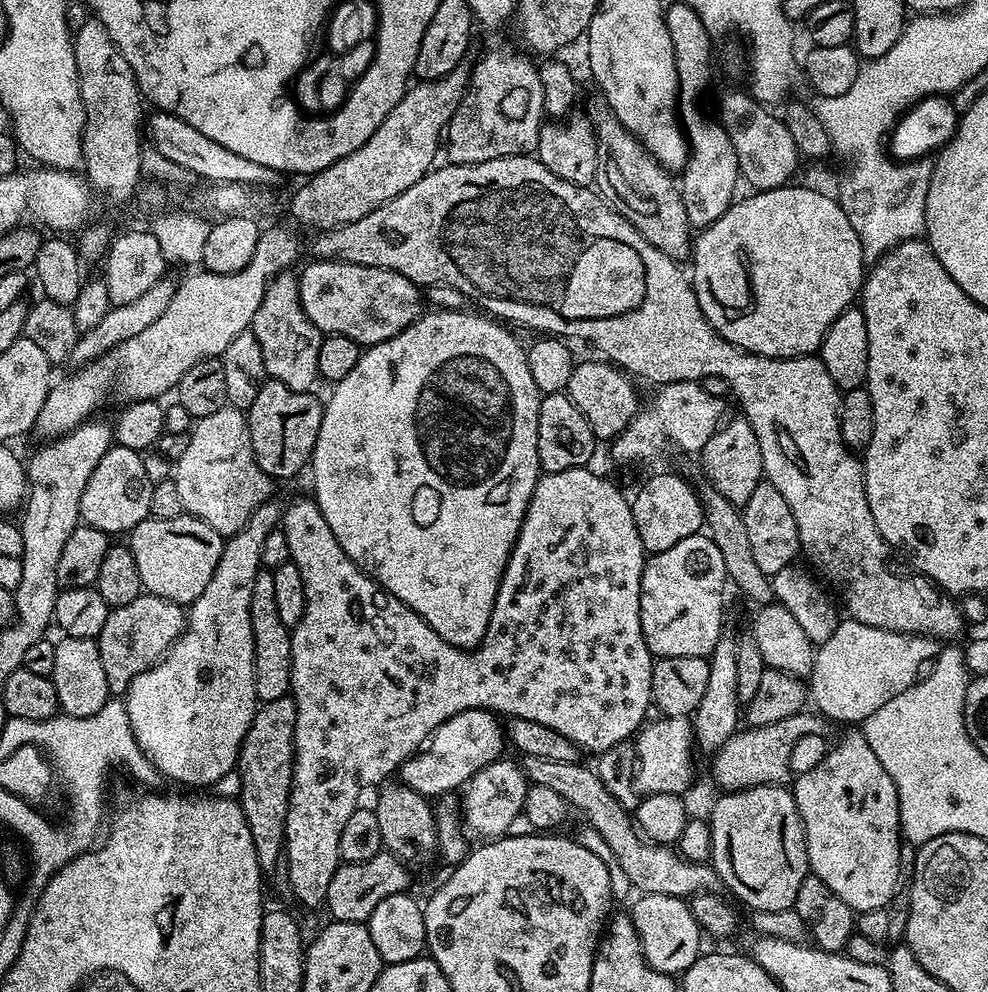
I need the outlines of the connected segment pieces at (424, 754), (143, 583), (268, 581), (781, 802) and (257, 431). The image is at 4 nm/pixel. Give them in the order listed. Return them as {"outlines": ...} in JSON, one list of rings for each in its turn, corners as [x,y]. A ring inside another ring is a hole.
{"outlines":[[[[486,708],[462,710],[462,714],[454,714],[454,718],[442,722],[442,726],[432,732],[420,751],[400,765],[399,783],[429,798],[443,798],[455,793],[455,788],[463,789],[468,779],[478,774],[478,770],[501,759],[503,752],[500,751],[506,748],[506,728],[499,722],[497,713]]],[[[187,514],[165,520],[143,520],[126,536],[128,549],[134,554],[141,589],[147,595],[181,606],[192,604],[198,594],[206,590],[210,578],[214,578],[214,566],[218,566],[218,558],[222,558],[224,542],[225,537],[214,530],[214,526],[206,526],[197,516]]],[[[262,570],[254,578],[254,590],[250,594],[250,622],[254,634],[254,690],[260,702],[274,702],[289,695],[292,686],[292,633],[278,615],[278,605],[274,602],[274,578],[271,571]]],[[[759,784],[737,792],[724,792],[716,800],[710,815],[712,826],[711,865],[719,883],[724,884],[752,912],[773,912],[793,907],[802,887],[802,878],[810,875],[804,823],[798,814],[796,800],[787,787]]],[[[268,378],[258,390],[258,398],[246,409],[254,458],[273,481],[288,480],[309,467],[324,417],[322,400],[312,395],[311,391],[290,390],[282,382]]]]}

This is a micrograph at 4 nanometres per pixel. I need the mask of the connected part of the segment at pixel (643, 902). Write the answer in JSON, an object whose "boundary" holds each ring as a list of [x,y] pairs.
{"boundary":[[[645,892],[637,895],[631,904],[630,915],[649,968],[669,974],[683,974],[702,954],[700,923],[694,918],[689,901],[670,894]]]}

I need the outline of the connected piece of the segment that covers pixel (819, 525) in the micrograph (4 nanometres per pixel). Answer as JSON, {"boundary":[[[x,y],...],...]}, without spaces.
{"boundary":[[[535,155],[503,156],[481,164],[448,162],[445,165],[445,168],[433,167],[428,175],[418,182],[414,182],[414,186],[410,186],[410,190],[402,190],[402,194],[398,194],[390,202],[378,206],[378,210],[366,214],[366,218],[358,218],[358,222],[343,224],[340,228],[330,228],[313,235],[316,237],[312,240],[313,253],[311,255],[322,260],[335,260],[345,264],[361,264],[371,268],[394,270],[421,286],[445,284],[456,287],[473,305],[484,304],[483,311],[501,321],[509,322],[508,320],[510,320],[514,324],[525,324],[528,328],[537,328],[537,333],[551,334],[557,338],[577,336],[578,339],[593,344],[601,352],[597,353],[601,357],[607,358],[617,368],[633,377],[641,376],[642,379],[656,384],[655,386],[673,384],[683,380],[702,382],[708,376],[726,378],[726,382],[730,382],[732,387],[734,400],[740,403],[740,408],[744,411],[741,412],[743,419],[748,420],[750,426],[754,426],[754,434],[758,434],[758,446],[762,446],[762,466],[767,483],[773,484],[782,493],[782,498],[786,498],[786,506],[790,506],[790,514],[794,514],[803,559],[808,559],[813,565],[808,564],[825,581],[828,579],[836,587],[836,592],[840,595],[845,610],[848,611],[845,613],[851,619],[862,622],[866,626],[874,626],[891,632],[910,632],[913,636],[930,636],[940,642],[951,641],[948,640],[951,636],[958,635],[963,628],[966,628],[959,603],[941,592],[928,577],[910,570],[909,565],[880,537],[880,531],[874,526],[874,514],[870,514],[870,506],[866,502],[864,466],[861,457],[844,444],[840,433],[839,410],[842,392],[837,388],[834,378],[830,378],[830,374],[826,374],[826,366],[819,358],[811,355],[795,356],[789,360],[775,360],[769,356],[755,356],[752,352],[745,352],[743,348],[726,342],[726,338],[719,336],[702,314],[691,279],[686,272],[680,269],[683,267],[677,261],[662,254],[662,250],[650,246],[650,242],[646,242],[646,238],[642,238],[642,234],[638,234],[638,230],[634,230],[634,226],[630,226],[628,219],[607,203],[599,191],[566,182],[562,178],[558,178],[558,174],[550,174],[550,170],[546,170],[546,166],[542,166],[542,162],[537,160]]]}

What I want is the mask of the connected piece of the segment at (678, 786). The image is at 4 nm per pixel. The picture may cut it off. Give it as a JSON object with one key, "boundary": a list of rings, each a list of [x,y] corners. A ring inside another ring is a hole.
{"boundary":[[[665,716],[662,722],[654,722],[641,727],[634,740],[636,750],[636,788],[641,797],[654,794],[687,793],[692,784],[692,752],[694,753],[694,733],[692,721],[687,716]]]}

